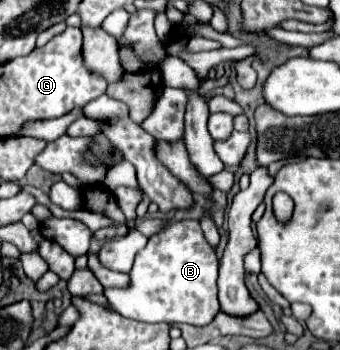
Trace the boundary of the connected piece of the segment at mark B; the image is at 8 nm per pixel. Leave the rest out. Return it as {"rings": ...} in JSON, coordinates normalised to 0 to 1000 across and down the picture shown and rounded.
{"rings":[[[535,629],[453,669],[429,709],[406,720],[382,777],[382,817],[312,823],[306,846],[329,886],[406,920],[606,931],[647,891],[635,794],[641,737],[582,651],[582,629]]]}

